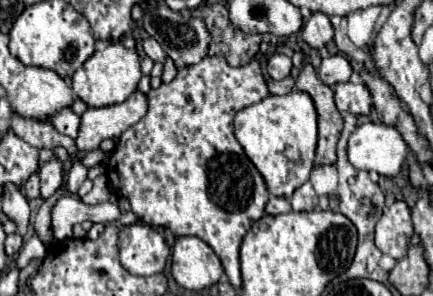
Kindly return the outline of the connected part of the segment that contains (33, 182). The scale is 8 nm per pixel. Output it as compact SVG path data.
M32 174L28 178L28 182L24 184L24 192L26 192L26 198L38 198L40 196L40 178L38 178L38 174Z

